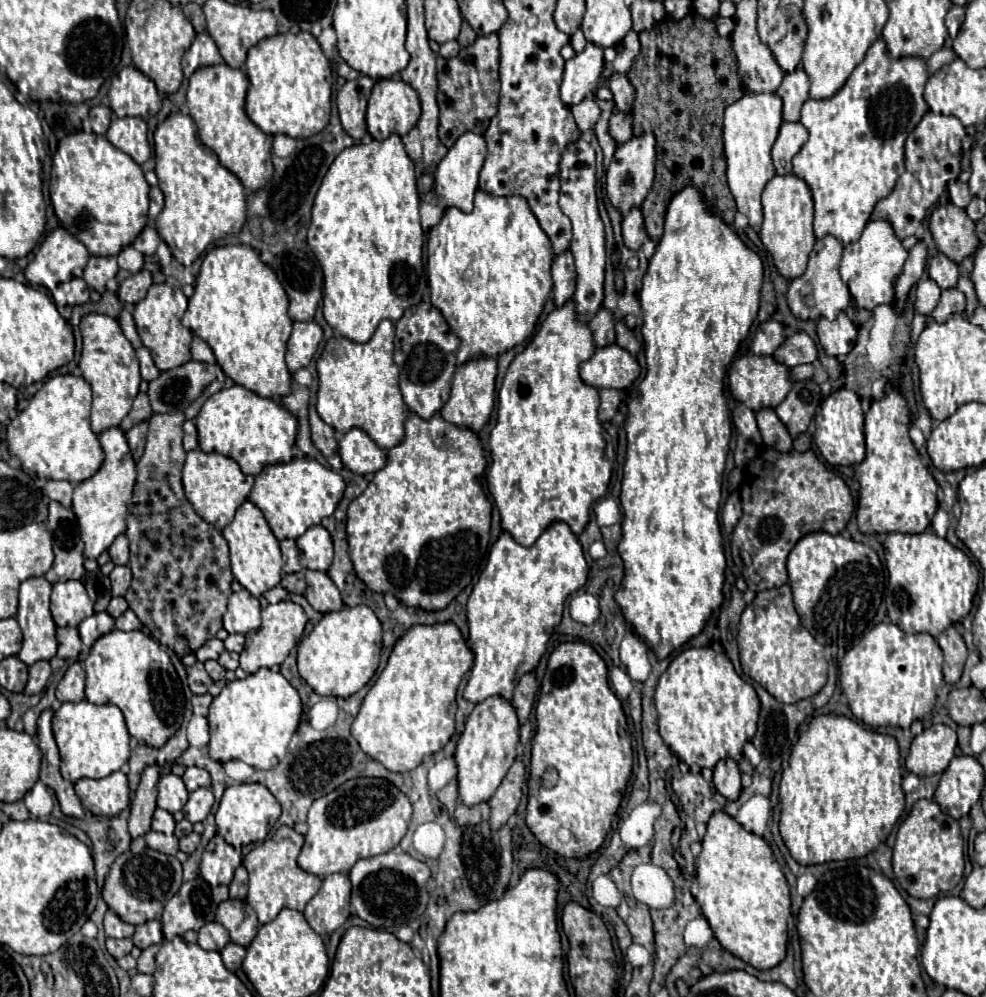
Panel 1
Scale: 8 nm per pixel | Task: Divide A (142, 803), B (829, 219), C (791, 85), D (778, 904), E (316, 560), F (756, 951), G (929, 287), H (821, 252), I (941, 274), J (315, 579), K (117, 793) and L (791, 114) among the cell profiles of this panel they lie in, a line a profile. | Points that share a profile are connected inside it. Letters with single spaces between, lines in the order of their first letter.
A
B
C L
D F
E
G
H
I
J
K

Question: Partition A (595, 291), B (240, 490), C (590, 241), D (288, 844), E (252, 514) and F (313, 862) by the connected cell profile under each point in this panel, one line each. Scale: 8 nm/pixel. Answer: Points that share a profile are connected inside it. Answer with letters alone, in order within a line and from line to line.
A C
B
D
E
F

